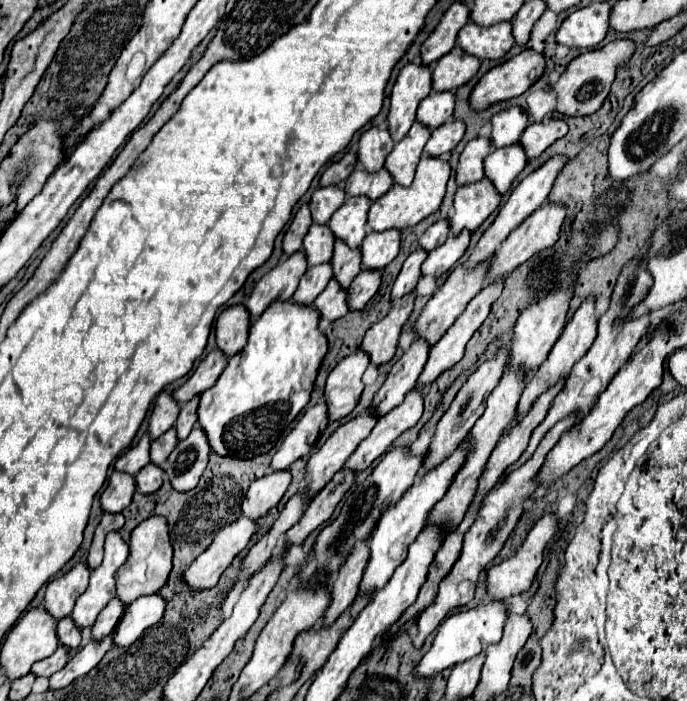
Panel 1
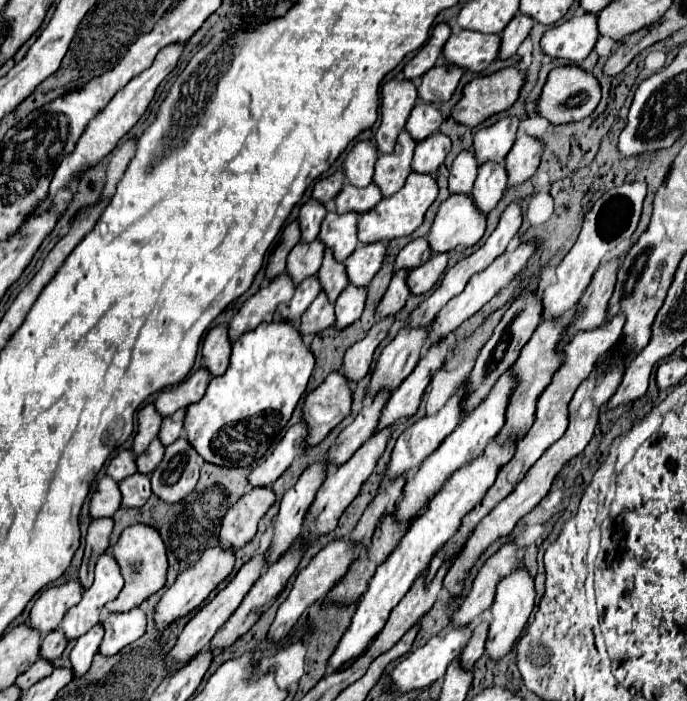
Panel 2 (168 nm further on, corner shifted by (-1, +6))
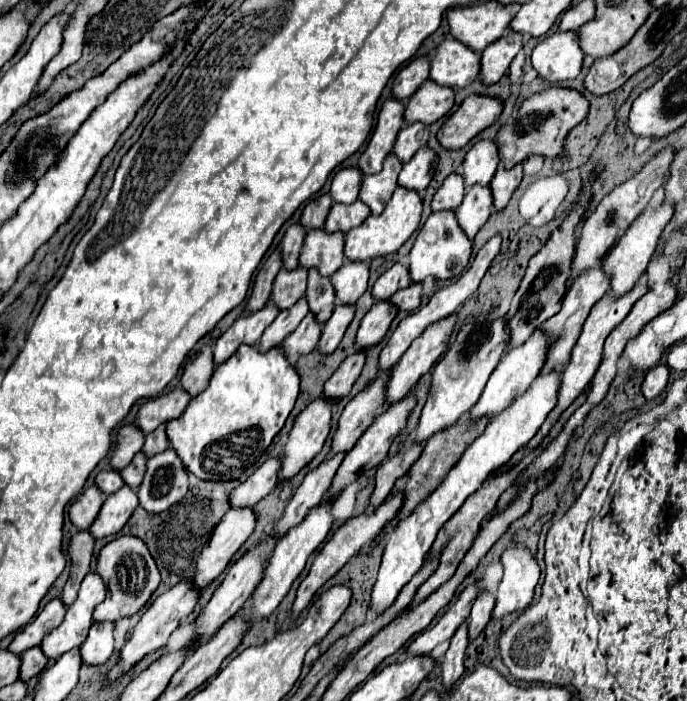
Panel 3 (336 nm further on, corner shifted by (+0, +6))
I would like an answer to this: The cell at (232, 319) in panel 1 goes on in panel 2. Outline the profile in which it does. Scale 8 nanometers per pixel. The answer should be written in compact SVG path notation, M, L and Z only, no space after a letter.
M219 324L207 332L203 340L203 358L205 366L211 370L213 376L221 376L227 370L231 358L231 346L233 342L229 338L227 324Z

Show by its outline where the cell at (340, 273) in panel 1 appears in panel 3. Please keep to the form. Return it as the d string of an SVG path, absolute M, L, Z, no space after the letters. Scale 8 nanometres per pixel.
M314 270L308 272L306 302L318 324L324 324L326 318L330 318L330 314L334 310L334 290L330 290L330 280L318 278L318 274L314 274Z

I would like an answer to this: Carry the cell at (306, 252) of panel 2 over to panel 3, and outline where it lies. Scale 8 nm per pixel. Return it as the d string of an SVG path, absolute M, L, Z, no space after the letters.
M298 268L292 272L280 270L274 280L270 302L278 310L292 308L298 302L298 298L302 298L306 292L306 276L308 276L308 270L298 270Z

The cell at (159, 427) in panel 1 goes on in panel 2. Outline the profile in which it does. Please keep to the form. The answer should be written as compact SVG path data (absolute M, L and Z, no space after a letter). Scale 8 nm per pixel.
M147 404L145 408L139 410L137 420L139 420L139 428L137 428L137 436L133 440L133 448L135 448L135 454L141 454L147 450L151 440L159 434L163 416L157 412L155 404Z

